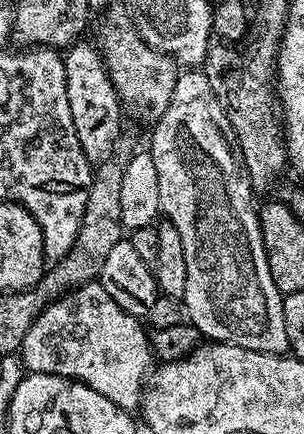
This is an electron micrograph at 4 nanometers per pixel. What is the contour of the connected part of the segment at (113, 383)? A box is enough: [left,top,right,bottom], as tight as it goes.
[18,280,154,411]

